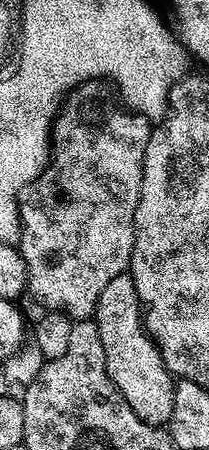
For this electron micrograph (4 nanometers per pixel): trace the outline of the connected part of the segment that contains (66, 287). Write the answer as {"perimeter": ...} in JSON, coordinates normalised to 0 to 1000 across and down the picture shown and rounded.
{"perimeter":[[[340,242],[282,269],[282,304],[301,313],[273,324],[263,367],[215,369],[201,389],[158,398],[91,438],[81,551],[129,587],[139,651],[211,678],[211,689],[316,696],[344,709],[435,709],[483,647],[627,593],[684,356],[732,278],[670,251],[608,242],[550,242],[493,278],[397,278],[378,260],[455,260],[455,251],[359,251]]]}

